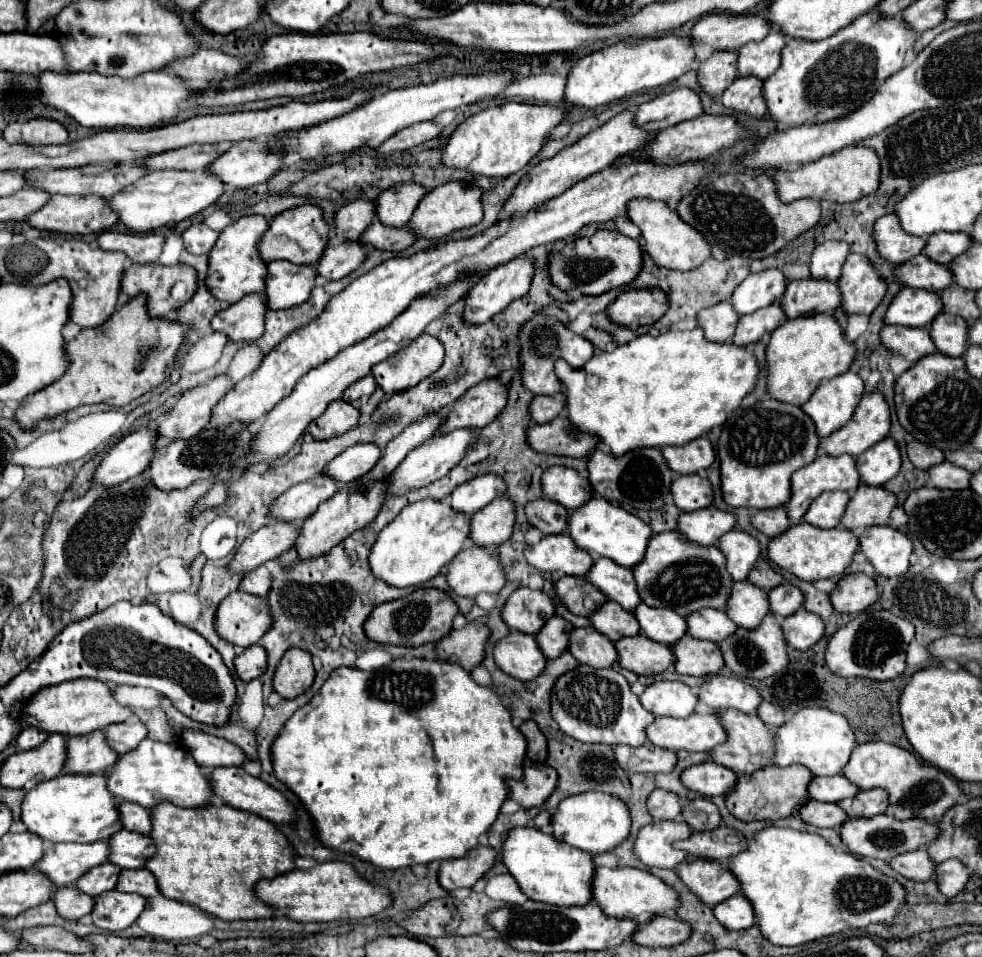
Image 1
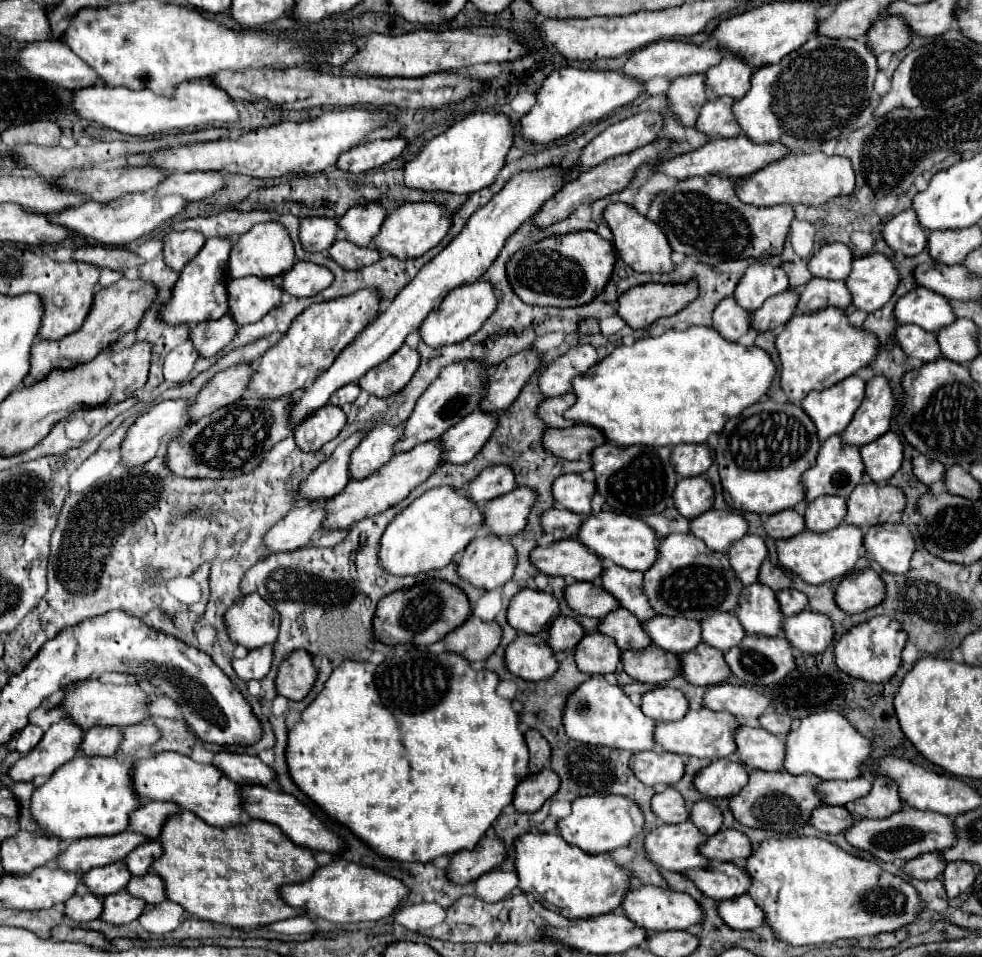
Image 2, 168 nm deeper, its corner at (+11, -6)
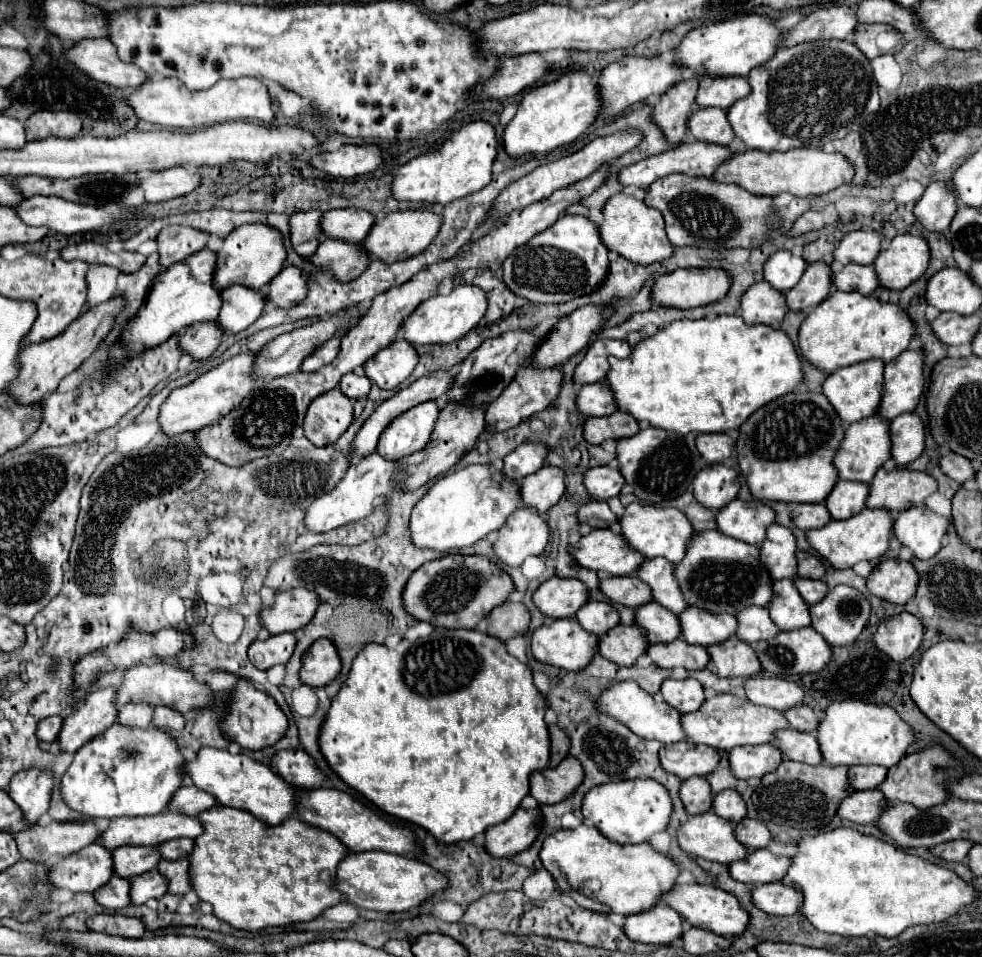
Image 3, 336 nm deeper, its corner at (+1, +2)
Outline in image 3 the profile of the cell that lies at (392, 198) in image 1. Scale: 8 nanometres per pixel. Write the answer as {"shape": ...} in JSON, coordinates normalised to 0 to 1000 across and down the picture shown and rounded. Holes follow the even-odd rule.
{"shape":[[[340,218],[332,220],[326,229],[326,239],[336,250],[348,250],[365,256],[373,250],[381,235],[381,225],[369,218]]]}

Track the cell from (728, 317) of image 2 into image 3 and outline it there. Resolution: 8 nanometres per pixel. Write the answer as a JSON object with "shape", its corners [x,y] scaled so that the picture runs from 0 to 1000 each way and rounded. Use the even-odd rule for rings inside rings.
{"shape":[[[776,294],[766,298],[756,310],[756,331],[762,340],[766,338],[786,338],[796,335],[804,325],[796,304],[786,302],[784,296]]]}

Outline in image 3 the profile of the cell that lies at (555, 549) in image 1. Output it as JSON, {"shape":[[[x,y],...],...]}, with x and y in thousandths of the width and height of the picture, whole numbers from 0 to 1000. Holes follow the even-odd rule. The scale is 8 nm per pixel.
{"shape":[[[605,553],[582,569],[580,578],[593,592],[623,601],[646,601],[650,590],[658,586],[654,578],[637,569],[633,557],[625,557],[623,553]]]}

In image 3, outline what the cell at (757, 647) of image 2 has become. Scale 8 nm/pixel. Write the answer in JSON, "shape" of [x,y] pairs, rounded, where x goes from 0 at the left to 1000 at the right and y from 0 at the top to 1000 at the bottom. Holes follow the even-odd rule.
{"shape":[[[819,655],[819,657],[811,657],[811,659],[798,659],[792,661],[786,668],[774,670],[768,674],[770,684],[776,693],[778,701],[784,703],[792,703],[794,707],[802,707],[802,705],[813,705],[813,703],[829,703],[835,701],[839,695],[843,695],[845,687],[847,687],[847,676],[841,672],[841,668],[831,661],[827,655]]]}

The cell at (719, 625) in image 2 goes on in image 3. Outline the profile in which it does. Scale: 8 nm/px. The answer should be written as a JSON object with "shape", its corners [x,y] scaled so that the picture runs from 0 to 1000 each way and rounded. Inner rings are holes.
{"shape":[[[764,634],[752,643],[749,666],[754,666],[756,670],[760,670],[764,674],[784,668],[790,661],[794,661],[794,657],[786,651],[782,636],[778,636],[778,634]]]}

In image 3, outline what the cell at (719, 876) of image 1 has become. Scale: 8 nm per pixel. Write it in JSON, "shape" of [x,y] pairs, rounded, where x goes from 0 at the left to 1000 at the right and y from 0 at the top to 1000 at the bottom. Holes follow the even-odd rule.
{"shape":[[[770,887],[760,898],[747,900],[743,912],[756,923],[792,923],[804,906],[804,896],[788,893],[782,887]]]}

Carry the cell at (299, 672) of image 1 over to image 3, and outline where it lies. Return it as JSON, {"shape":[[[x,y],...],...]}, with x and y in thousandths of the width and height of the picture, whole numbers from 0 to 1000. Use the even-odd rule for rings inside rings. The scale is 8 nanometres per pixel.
{"shape":[[[324,668],[308,687],[305,710],[316,718],[330,718],[348,701],[342,674],[336,668]]]}

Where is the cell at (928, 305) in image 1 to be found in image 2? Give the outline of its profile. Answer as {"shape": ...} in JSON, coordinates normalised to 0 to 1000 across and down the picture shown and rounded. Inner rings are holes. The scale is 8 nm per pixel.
{"shape":[[[931,300],[927,306],[914,312],[910,321],[910,333],[914,340],[933,338],[941,346],[953,346],[969,338],[974,331],[963,310],[941,300]]]}

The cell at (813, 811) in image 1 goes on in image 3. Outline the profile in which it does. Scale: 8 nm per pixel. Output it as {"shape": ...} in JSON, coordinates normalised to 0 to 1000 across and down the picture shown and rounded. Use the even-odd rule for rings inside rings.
{"shape":[[[882,824],[882,827],[870,827],[866,833],[862,833],[855,843],[853,852],[857,856],[870,858],[870,860],[892,860],[898,852],[898,845],[902,843],[902,835],[898,833],[896,824]]]}

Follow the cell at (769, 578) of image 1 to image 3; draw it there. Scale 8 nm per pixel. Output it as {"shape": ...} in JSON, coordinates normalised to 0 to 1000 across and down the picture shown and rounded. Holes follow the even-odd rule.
{"shape":[[[813,578],[813,603],[823,605],[839,605],[839,588],[835,582],[825,578]]]}

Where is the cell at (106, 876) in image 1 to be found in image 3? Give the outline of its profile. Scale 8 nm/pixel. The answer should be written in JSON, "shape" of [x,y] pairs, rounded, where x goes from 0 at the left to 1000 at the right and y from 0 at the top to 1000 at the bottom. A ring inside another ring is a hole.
{"shape":[[[124,883],[124,887],[116,887],[114,893],[116,893],[116,910],[128,918],[155,910],[163,902],[159,885]]]}

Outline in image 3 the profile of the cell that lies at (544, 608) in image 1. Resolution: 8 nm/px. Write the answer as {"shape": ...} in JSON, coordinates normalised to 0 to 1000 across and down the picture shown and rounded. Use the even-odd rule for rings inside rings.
{"shape":[[[558,605],[544,620],[544,630],[556,645],[576,647],[599,630],[601,620],[589,605]]]}

